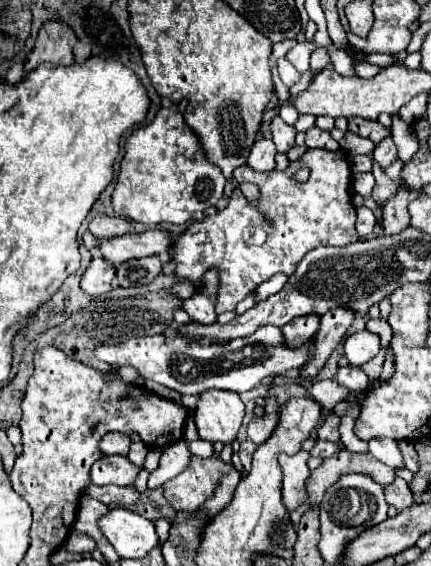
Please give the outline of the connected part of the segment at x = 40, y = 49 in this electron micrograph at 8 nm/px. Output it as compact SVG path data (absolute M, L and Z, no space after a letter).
M48 20L42 24L34 50L24 62L24 72L32 72L40 62L52 64L72 64L74 62L74 44L78 42L74 30L58 20Z

